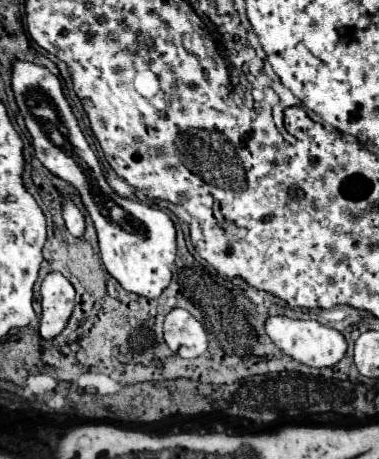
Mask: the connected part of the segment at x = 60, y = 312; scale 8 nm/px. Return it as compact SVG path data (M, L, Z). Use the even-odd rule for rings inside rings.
M50 272L40 290L42 302L42 318L40 318L39 334L44 340L58 336L74 310L76 290L72 282L60 272Z

